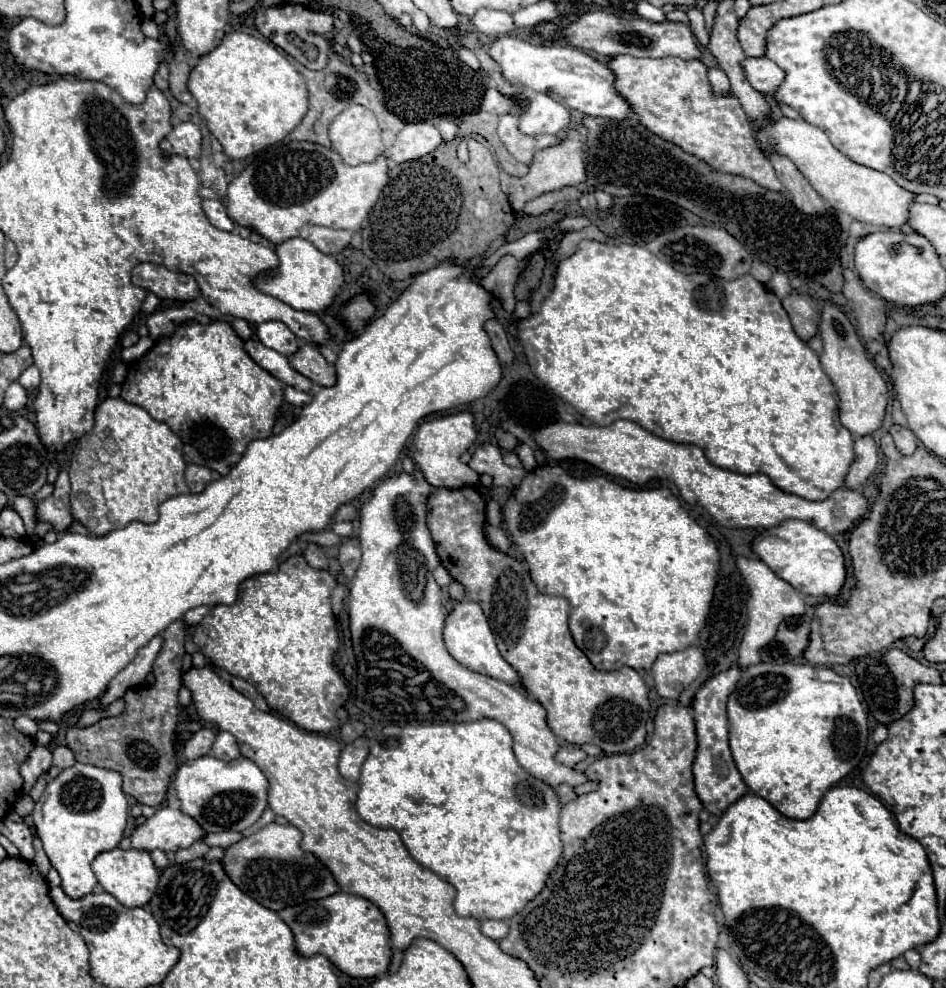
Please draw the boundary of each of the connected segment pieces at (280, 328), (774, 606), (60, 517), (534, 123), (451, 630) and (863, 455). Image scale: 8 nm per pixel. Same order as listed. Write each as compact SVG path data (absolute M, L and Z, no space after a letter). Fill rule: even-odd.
M279 320L259 324L257 326L257 336L267 348L273 348L273 350L281 352L283 356L291 356L293 352L299 350L297 336Z
M737 556L737 566L739 566L739 572L741 572L741 576L745 578L745 582L747 582L747 586L749 586L749 592L751 592L751 598L749 598L749 604L747 604L749 626L747 626L747 632L745 632L743 642L741 642L741 646L739 646L739 662L737 662L737 666L739 666L739 668L749 668L751 664L761 662L759 650L775 638L777 628L779 628L779 624L781 624L785 618L805 614L805 604L803 604L803 600L801 600L801 594L799 594L789 582L781 580L767 564L761 562L759 558Z
M63 470L55 482L55 492L39 502L39 520L51 522L55 530L67 530L73 524L69 516L69 474Z
M537 92L521 118L521 130L529 136L557 134L569 126L569 108L549 94Z
M471 600L459 602L451 610L451 614L447 616L443 636L445 636L445 646L447 646L449 654L459 664L463 664L465 668L469 668L473 672L481 672L481 674L491 676L491 678L497 678L501 682L513 684L513 686L517 686L521 682L515 668L499 654L497 644L495 644L495 636L493 636L489 624L487 624L487 618L485 618L485 614L483 614L483 610L481 610L481 606L477 602L471 602Z
M861 436L855 440L855 460L845 478L847 488L859 488L877 466L877 446L871 436Z

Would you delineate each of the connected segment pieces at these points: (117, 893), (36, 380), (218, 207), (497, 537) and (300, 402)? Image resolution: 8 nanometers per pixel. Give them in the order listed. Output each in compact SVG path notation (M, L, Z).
M113 848L107 852L97 854L97 858L91 862L91 870L95 872L99 884L103 886L105 892L113 894L123 906L145 906L155 888L157 888L157 880L159 880L159 870L155 868L149 852L145 850L121 850L121 848Z
M31 365L27 368L18 379L18 382L23 386L23 388L27 388L27 390L33 390L33 388L37 388L40 385L41 376L38 368L35 365Z
M203 200L203 210L215 228L227 230L227 232L235 228L235 222L227 216L227 210L219 200Z
M486 522L485 532L487 532L487 538L489 538L491 546L495 546L501 552L509 550L509 540L507 540L507 536L505 536L505 532L501 528L493 528L493 526Z
M287 386L287 388L285 388L285 400L287 400L289 404L293 404L293 406L305 406L305 404L311 402L311 394Z

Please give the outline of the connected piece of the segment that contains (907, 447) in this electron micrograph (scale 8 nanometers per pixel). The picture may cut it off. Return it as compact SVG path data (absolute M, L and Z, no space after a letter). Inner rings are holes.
M893 424L889 432L891 432L893 440L895 440L895 446L897 446L903 454L913 454L913 452L915 452L915 448L919 446L917 436L915 436L909 428L903 428L903 426Z

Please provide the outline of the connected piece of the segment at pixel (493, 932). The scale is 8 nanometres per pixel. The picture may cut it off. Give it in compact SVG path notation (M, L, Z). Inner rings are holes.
M483 920L481 922L481 932L485 932L485 936L493 938L493 940L503 940L509 932L509 924L505 920Z

